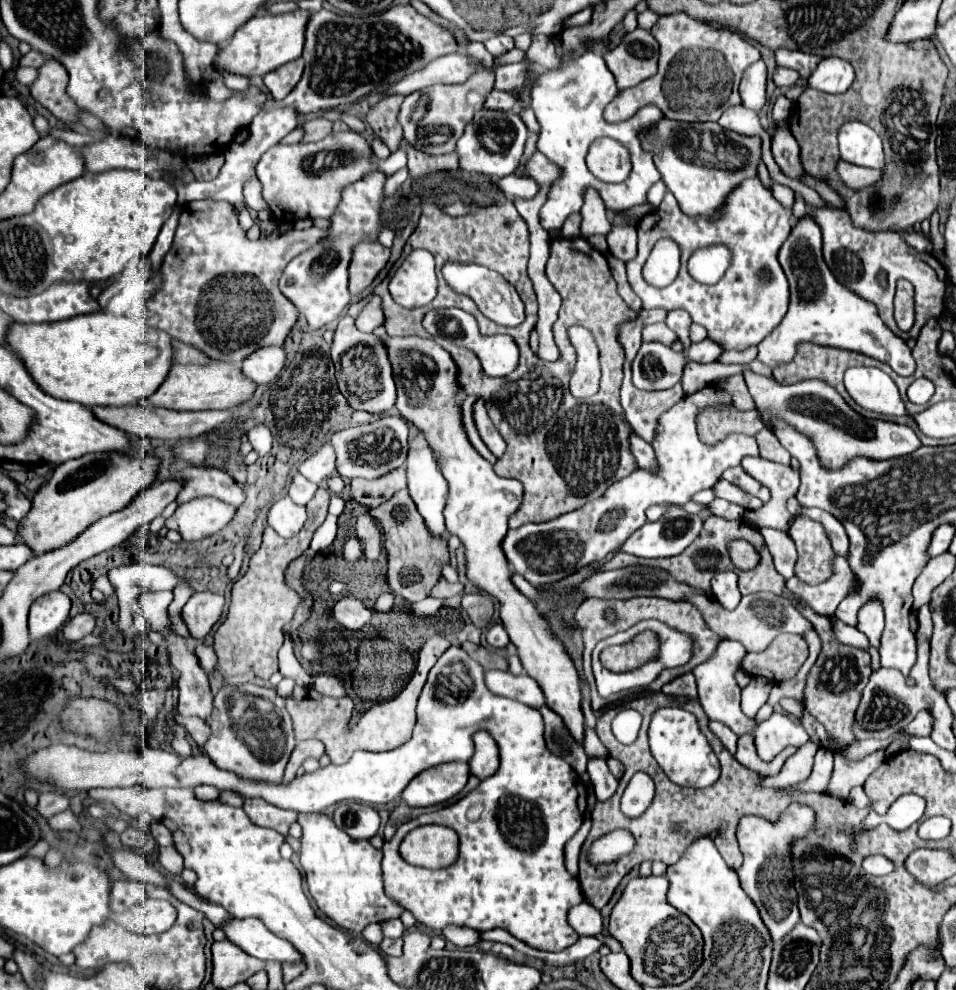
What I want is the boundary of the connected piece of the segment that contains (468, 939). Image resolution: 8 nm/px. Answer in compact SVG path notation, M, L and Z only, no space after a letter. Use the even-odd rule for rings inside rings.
M448 926L448 928L444 928L442 930L442 936L446 938L446 940L450 940L452 944L456 944L456 946L462 946L462 948L474 948L482 938L480 938L480 934L476 932L476 930L472 930L472 928L458 928L458 926Z

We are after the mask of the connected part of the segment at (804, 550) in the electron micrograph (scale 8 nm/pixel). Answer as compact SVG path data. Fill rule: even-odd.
M799 515L792 523L789 535L796 544L798 562L796 576L806 584L820 584L832 575L835 552L821 523Z

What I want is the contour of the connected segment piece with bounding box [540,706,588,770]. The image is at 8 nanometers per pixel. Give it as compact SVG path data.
M542 706L540 714L544 716L544 740L548 750L566 760L574 770L586 770L588 756L584 746L570 734L564 720L548 706Z

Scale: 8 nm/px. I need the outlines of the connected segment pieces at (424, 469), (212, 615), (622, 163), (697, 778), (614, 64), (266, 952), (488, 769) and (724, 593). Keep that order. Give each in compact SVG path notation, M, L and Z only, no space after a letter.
M410 446L406 458L408 492L424 516L426 526L434 536L444 536L444 504L448 496L448 484L438 470L438 464L428 446Z
M196 592L190 596L182 610L182 618L188 626L188 632L196 640L204 640L214 622L218 620L224 606L224 596L212 592Z
M600 138L590 146L586 164L604 182L622 182L630 172L628 150L612 138Z
M678 706L660 708L650 722L648 736L650 736L652 756L656 758L656 762L664 770L664 774L674 784L692 786L692 788L706 788L718 780L718 776L720 776L718 758L712 752L706 736L702 736L702 732L698 730L698 722L690 712L686 712Z
M636 28L634 32L626 32L622 42L612 48L612 50L606 50L602 54L608 70L614 74L616 78L616 84L620 90L626 90L626 88L632 88L636 84L640 84L642 80L646 80L648 76L654 76L656 74L656 62L658 62L658 42L656 38L652 36L650 30L644 30L644 28Z
M232 918L222 922L222 932L226 938L242 948L246 954L260 958L260 960L278 960L278 962L296 962L302 960L300 952L288 942L272 934L258 918Z
M476 732L474 744L476 744L476 752L468 764L470 764L472 774L478 780L486 780L488 776L494 776L500 766L498 746L492 740L492 736L488 736L488 732Z
M718 572L712 582L712 594L724 608L736 608L740 602L738 576L734 572Z

